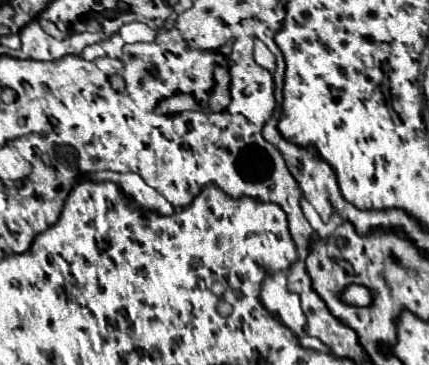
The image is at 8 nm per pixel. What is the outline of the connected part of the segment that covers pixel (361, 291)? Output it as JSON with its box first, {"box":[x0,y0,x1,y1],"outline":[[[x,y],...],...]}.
{"box":[341,285,373,307],"outline":[[[349,285],[345,289],[345,293],[341,295],[341,301],[345,301],[347,305],[353,305],[353,307],[369,307],[373,303],[373,295],[363,285]]]}

